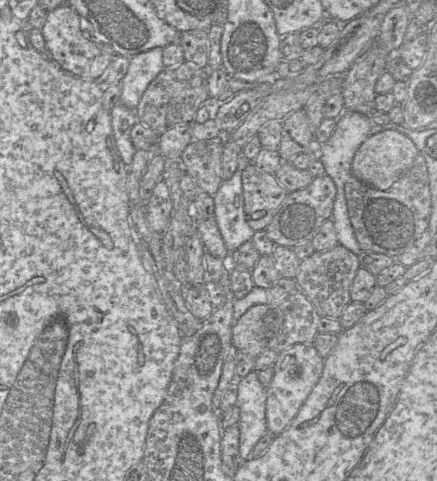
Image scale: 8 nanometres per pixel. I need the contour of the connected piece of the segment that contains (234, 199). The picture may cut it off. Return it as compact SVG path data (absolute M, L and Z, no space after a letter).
M242 152L233 176L222 182L214 198L214 217L229 253L252 240L254 232L244 212L242 173L251 161Z

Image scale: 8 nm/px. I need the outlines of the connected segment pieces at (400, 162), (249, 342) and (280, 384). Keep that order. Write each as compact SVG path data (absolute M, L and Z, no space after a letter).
M396 130L369 136L358 148L352 161L352 174L363 183L381 191L389 189L414 163L419 154L410 138Z
M257 304L234 323L232 328L232 343L237 350L258 357L267 348L266 316L270 306Z
M296 344L278 354L273 369L273 379L267 389L267 432L279 435L295 419L319 382L324 370L324 358L320 356L313 344Z

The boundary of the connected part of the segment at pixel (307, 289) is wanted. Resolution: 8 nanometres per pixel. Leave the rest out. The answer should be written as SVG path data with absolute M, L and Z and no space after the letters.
M338 244L327 251L314 251L311 256L301 260L295 281L320 317L340 319L351 302L351 287L359 268L358 256Z

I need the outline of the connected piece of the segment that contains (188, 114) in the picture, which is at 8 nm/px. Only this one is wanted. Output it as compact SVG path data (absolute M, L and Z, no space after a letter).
M187 61L164 67L149 84L136 108L138 121L160 136L179 124L194 122L196 112L209 97L208 76L208 68L203 69Z

